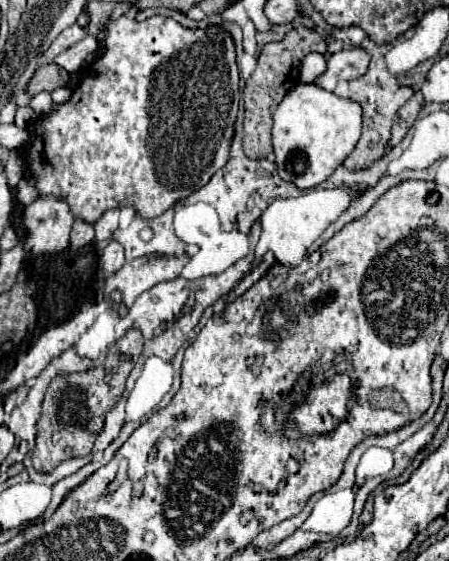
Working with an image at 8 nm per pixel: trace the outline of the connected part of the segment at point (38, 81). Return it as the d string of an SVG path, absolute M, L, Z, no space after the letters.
M41 63L31 81L27 83L27 95L35 97L41 91L53 91L59 87L63 87L61 67L55 63Z

